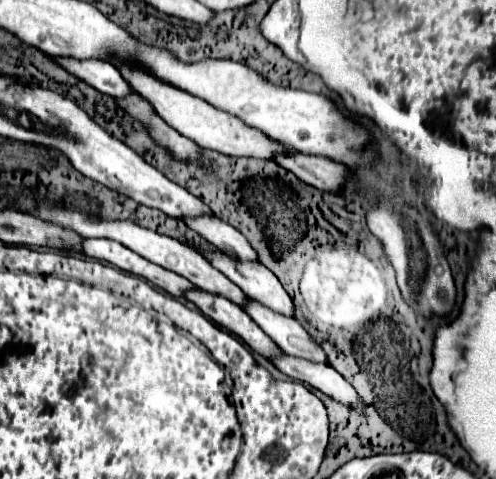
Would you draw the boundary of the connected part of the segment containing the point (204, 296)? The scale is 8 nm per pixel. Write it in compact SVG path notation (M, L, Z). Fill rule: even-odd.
M188 289L184 291L184 297L188 301L192 301L206 317L210 317L214 323L218 323L220 327L228 329L230 333L238 335L244 339L244 343L250 345L250 349L254 349L256 353L264 355L266 359L270 359L270 351L274 351L274 343L272 339L242 311L242 307L238 307L236 303L228 301L222 295L214 295L208 293L204 289Z

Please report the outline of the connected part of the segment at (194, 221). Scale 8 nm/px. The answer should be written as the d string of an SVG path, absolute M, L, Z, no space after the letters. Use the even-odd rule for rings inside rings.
M198 215L198 217L186 217L182 221L194 233L198 233L200 237L204 237L208 243L222 249L224 253L234 255L238 259L246 259L246 261L256 261L258 259L256 251L250 247L246 237L238 229L234 229L232 225L224 223L220 217L216 217L216 215Z

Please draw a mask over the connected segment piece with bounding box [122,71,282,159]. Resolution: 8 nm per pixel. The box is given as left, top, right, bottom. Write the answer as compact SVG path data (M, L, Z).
M122 71L124 79L130 79L130 85L154 107L154 111L180 135L192 139L200 147L214 149L224 155L236 155L236 157L260 157L260 159L272 159L274 151L282 151L282 145L252 127L244 127L240 119L234 119L232 115L226 115L224 111L214 111L208 103L202 103L200 99L194 99L192 95L186 95L178 91L176 87L166 87L166 83L158 83L158 79L150 79L148 75L142 75L142 71Z

